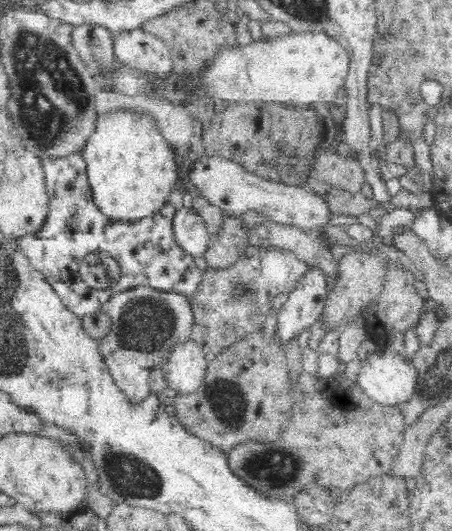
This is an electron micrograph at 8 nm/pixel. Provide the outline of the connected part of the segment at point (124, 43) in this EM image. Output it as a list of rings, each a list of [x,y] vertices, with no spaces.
[[[142,27],[135,30],[112,32],[112,46],[115,59],[126,67],[139,68],[139,70],[151,72],[159,78],[173,70],[172,51],[168,49],[167,44],[153,34],[145,32]]]

